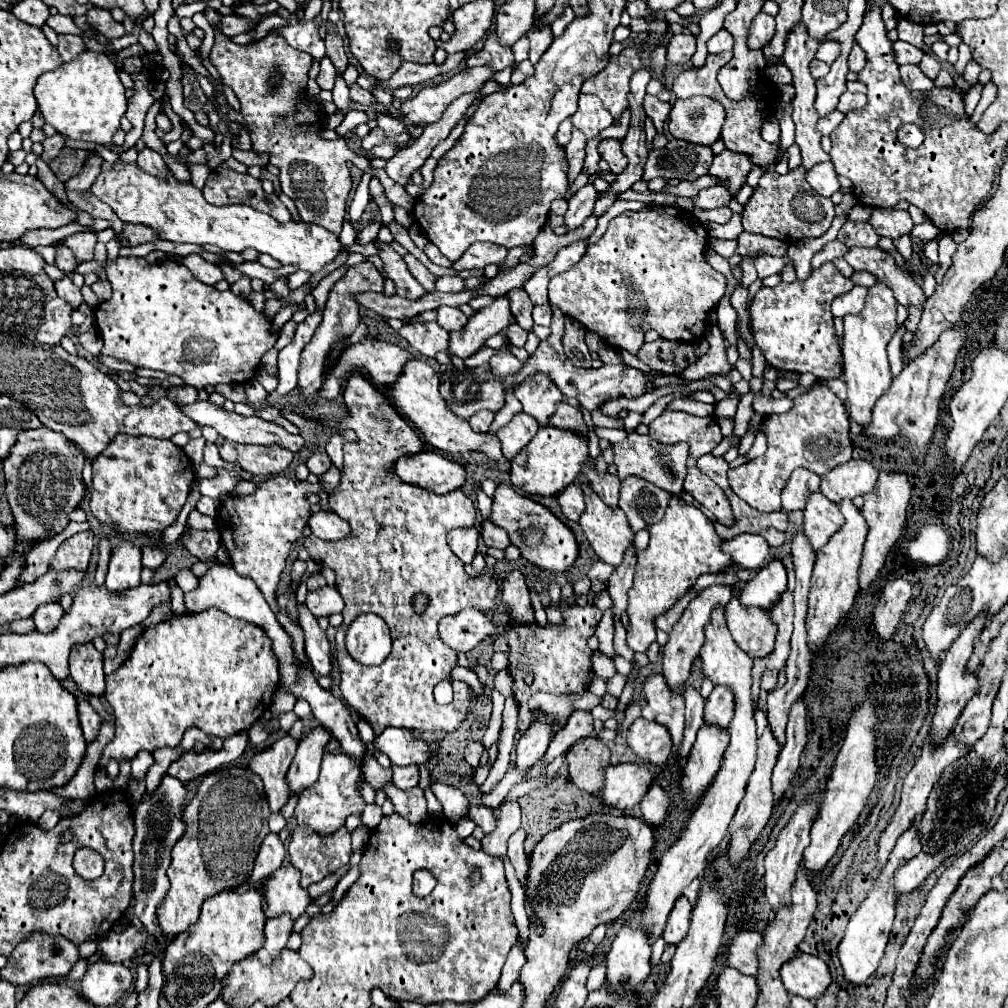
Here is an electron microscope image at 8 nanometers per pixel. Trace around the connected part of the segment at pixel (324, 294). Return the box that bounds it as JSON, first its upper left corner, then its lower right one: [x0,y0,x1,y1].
[312,265,346,310]

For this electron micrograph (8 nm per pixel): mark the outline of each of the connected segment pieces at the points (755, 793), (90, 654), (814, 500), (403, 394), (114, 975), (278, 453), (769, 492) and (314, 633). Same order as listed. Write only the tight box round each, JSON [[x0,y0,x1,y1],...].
[[728,728,780,868],[70,644,106,696],[804,492,844,552],[390,360,502,462],[80,960,134,1006],[220,442,294,476],[727,384,852,512],[298,606,332,676]]

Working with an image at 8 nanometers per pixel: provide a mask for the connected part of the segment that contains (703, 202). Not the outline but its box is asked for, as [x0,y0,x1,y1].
[692,186,730,210]

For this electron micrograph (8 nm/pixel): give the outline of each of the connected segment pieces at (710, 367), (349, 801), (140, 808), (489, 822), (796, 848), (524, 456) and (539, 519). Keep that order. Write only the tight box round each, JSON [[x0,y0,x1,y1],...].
[[680,326,734,380],[294,752,366,836],[134,776,186,936],[470,804,494,834],[764,794,820,912],[510,426,588,498],[490,484,578,572]]

